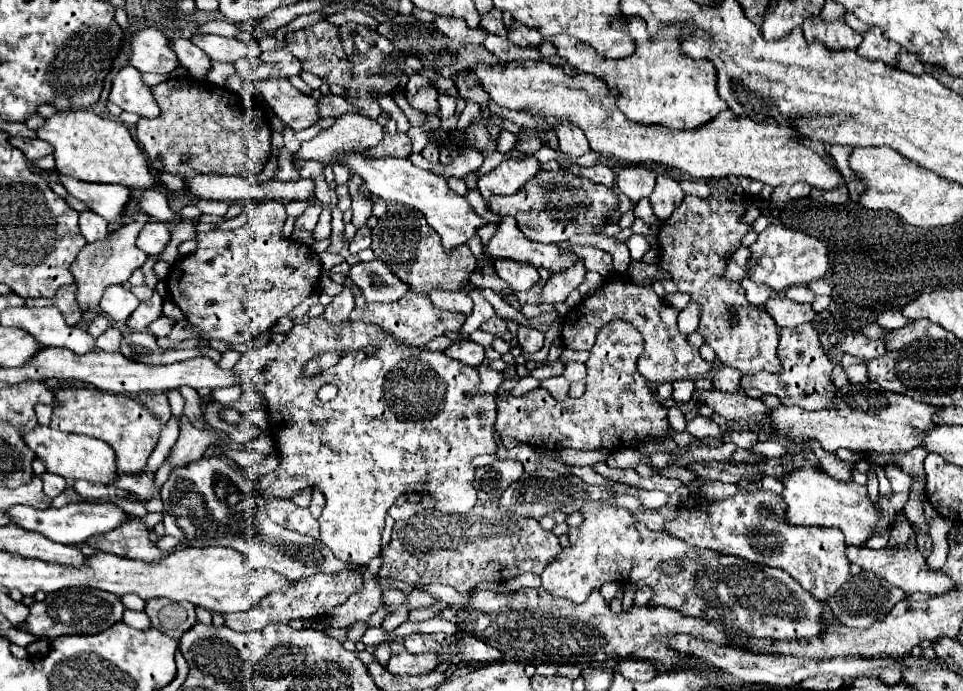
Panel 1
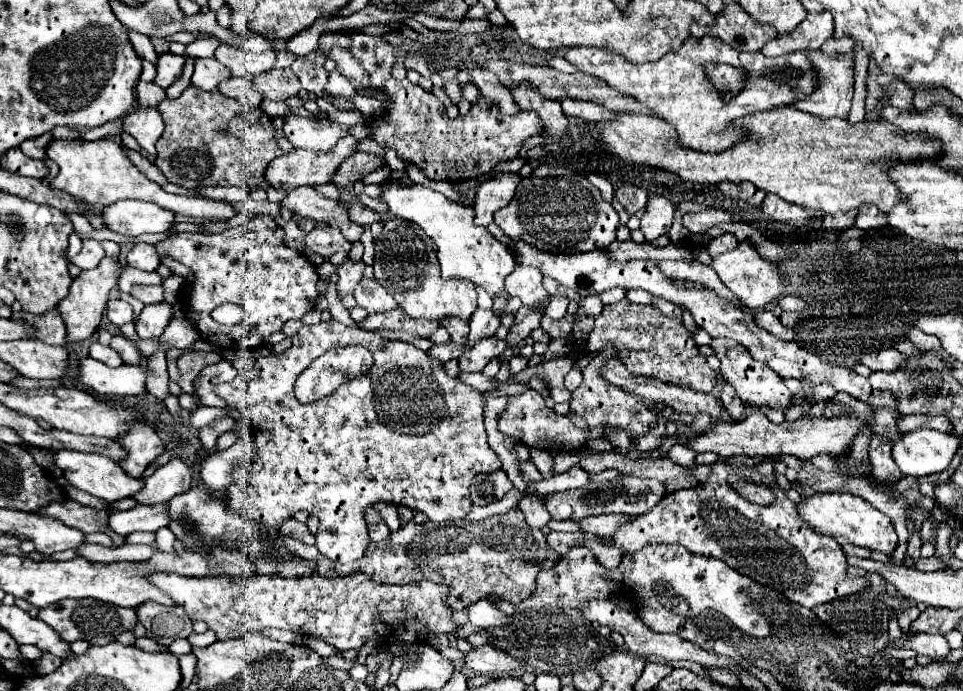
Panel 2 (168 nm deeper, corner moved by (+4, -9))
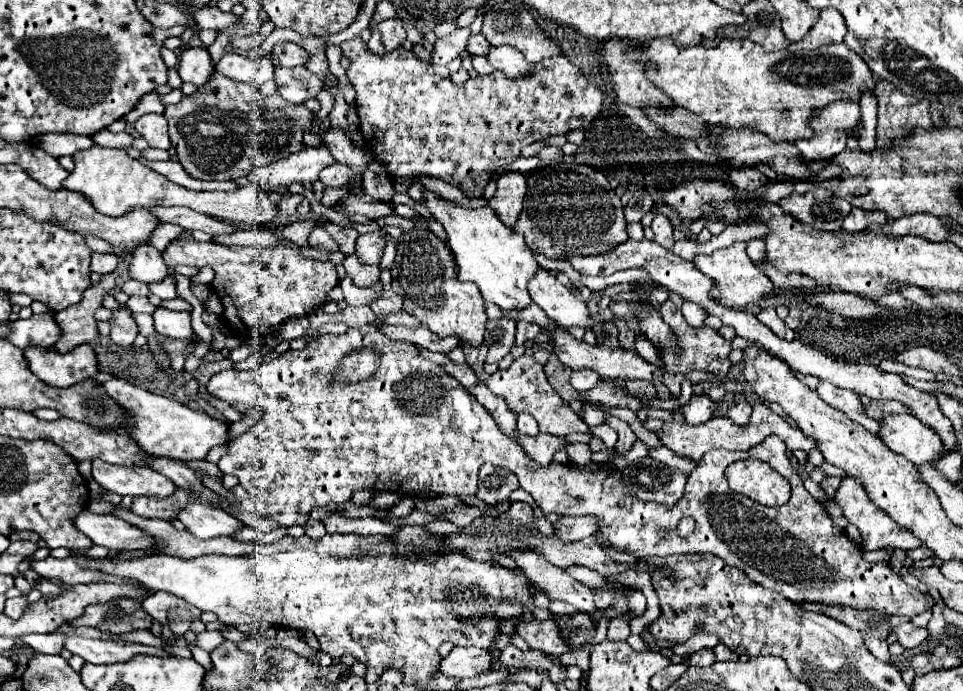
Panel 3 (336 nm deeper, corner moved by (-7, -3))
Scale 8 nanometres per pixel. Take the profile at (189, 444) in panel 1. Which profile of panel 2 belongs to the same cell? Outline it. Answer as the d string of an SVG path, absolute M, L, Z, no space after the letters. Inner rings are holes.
M173 457L167 465L159 467L151 477L145 479L145 485L139 493L133 495L143 505L167 503L171 497L187 491L193 481L193 471L185 459Z

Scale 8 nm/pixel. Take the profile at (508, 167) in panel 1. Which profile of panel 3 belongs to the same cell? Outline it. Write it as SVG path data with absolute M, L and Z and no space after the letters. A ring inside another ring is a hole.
M506 173L496 181L496 193L488 205L498 213L506 227L512 227L522 211L526 197L526 177L522 173Z

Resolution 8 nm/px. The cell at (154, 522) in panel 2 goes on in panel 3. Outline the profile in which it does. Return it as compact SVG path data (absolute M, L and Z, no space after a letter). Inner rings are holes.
M194 501L188 503L178 513L178 519L186 525L186 529L200 537L200 539L210 539L210 537L220 537L220 535L234 535L244 527L244 523L230 513L226 513L220 507L212 507L206 501Z

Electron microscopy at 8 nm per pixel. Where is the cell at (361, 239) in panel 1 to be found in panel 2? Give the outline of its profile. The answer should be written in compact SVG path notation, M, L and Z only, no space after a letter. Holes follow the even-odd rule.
M317 223L311 233L303 241L285 241L289 247L309 247L313 253L321 257L331 257L337 251L351 251L352 243L347 241L337 227L329 227L325 223Z

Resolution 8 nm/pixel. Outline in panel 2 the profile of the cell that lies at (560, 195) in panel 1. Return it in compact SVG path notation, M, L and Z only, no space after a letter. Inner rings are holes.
M541 165L531 177L519 183L515 199L495 213L495 223L511 239L527 241L553 253L587 253L607 247L615 241L619 215L611 203L603 201L583 173L567 167Z

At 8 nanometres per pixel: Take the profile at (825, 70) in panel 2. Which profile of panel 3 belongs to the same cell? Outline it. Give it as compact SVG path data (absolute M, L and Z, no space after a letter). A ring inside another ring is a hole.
M830 103L812 115L810 126L814 135L809 140L795 142L800 159L810 161L828 161L846 148L848 132L860 121L858 103Z

